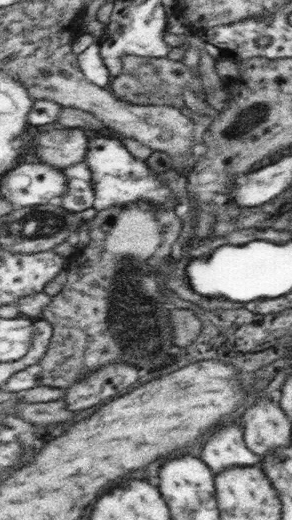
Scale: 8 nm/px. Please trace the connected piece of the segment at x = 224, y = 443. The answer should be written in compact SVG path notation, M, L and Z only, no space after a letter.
M237 424L219 428L217 434L211 434L203 446L201 458L205 458L205 462L217 470L217 474L235 466L253 466L259 460L257 454L245 446L243 430Z

